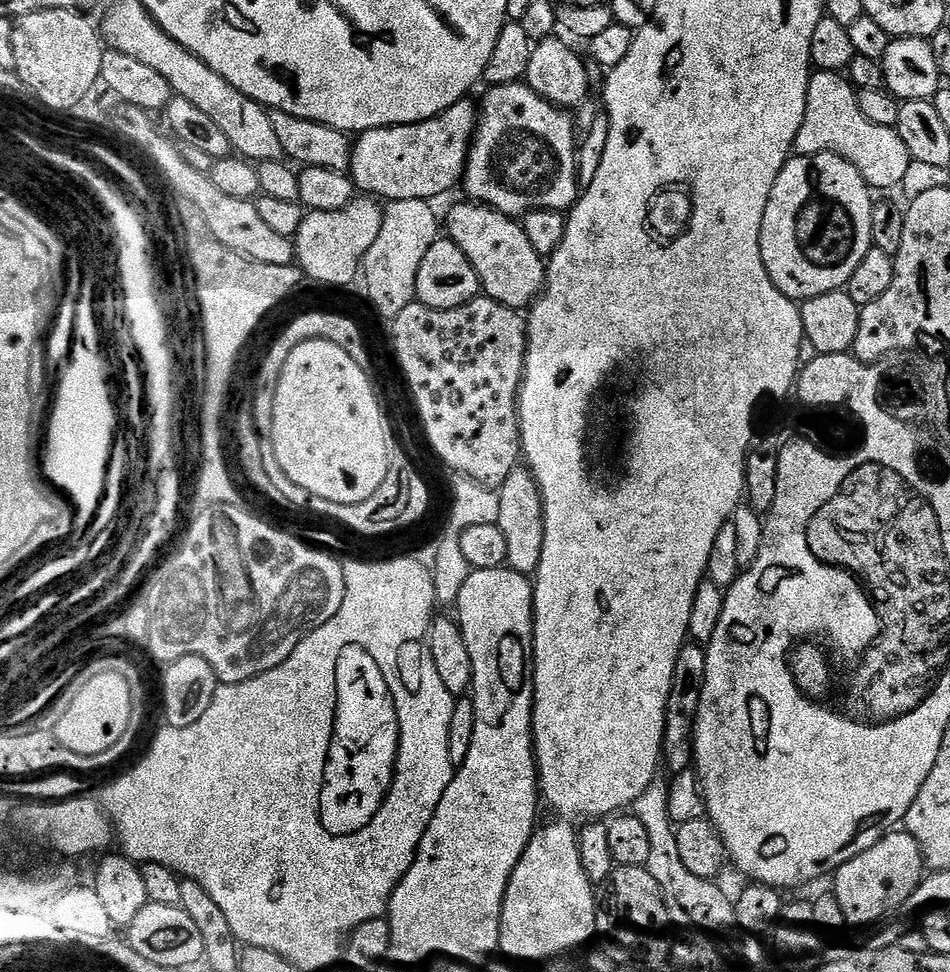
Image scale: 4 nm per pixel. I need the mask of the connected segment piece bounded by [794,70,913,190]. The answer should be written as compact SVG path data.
M813 71L806 90L806 118L802 118L802 130L798 130L795 155L813 156L823 152L834 154L846 162L850 162L850 166L854 166L858 170L858 174L862 174L862 178L868 183L869 188L873 190L879 190L879 188L899 189L902 177L906 175L906 170L910 167L913 158L896 128L878 126L866 119L866 114L862 114L862 110L858 106L856 93L857 89L841 73Z

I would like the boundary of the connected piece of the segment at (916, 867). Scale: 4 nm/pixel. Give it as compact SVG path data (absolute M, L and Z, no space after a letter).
M907 830L885 832L883 838L870 846L870 850L862 850L862 854L850 858L850 862L835 869L834 895L842 906L842 914L846 914L847 927L851 929L864 928L867 924L879 925L885 917L904 905L906 898L914 894L925 875L924 855L916 839Z

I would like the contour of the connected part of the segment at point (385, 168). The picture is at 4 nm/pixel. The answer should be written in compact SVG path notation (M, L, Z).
M468 98L460 100L450 110L438 114L435 120L427 120L417 124L399 124L389 128L369 128L361 131L354 140L350 169L350 175L357 191L386 202L414 199L430 202L455 185L457 187L464 179L464 168L468 164L468 152L472 149L472 137L476 134L478 123L477 105L471 104L470 101L471 99Z

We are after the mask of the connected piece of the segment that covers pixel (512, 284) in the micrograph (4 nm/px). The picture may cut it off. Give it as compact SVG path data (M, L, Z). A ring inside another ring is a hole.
M463 203L449 210L446 236L460 247L466 258L470 258L483 295L517 310L535 304L546 283L546 260L530 246L523 223L484 204Z

